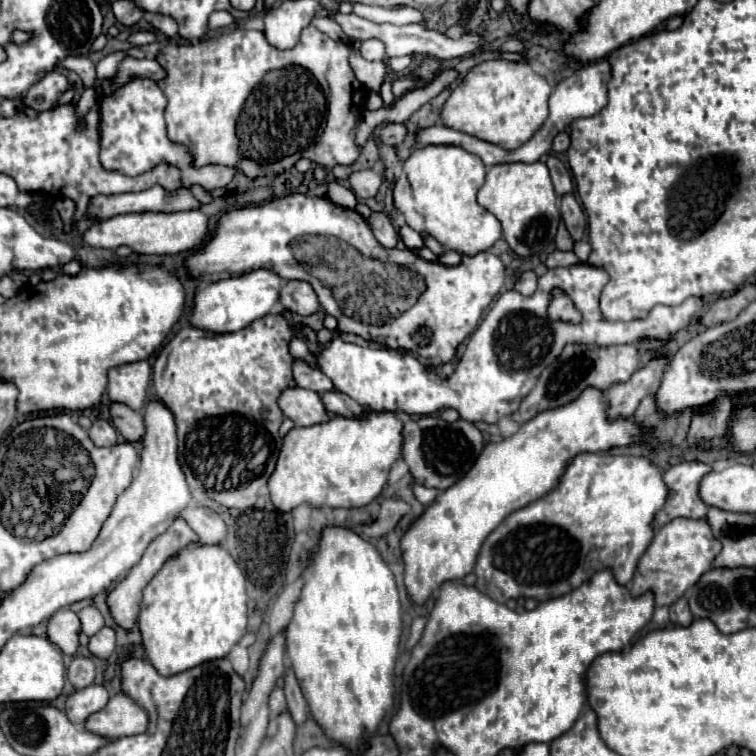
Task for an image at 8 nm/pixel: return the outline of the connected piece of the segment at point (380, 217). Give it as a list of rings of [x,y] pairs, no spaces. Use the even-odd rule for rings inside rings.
[[[373,212],[373,214],[369,216],[367,224],[371,226],[373,236],[377,238],[379,244],[383,244],[385,248],[395,248],[395,246],[397,246],[397,240],[399,240],[399,238],[397,238],[397,232],[395,232],[395,228],[393,228],[393,224],[391,224],[391,220],[389,220],[387,214],[383,214],[383,212]]]

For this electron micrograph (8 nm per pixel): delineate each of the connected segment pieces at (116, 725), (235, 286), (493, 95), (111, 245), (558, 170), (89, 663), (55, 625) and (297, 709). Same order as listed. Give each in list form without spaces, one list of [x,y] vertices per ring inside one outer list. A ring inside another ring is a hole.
[[[115,694],[107,706],[85,720],[85,730],[103,738],[141,734],[147,728],[147,714],[129,696]]]
[[[255,270],[255,272],[243,274],[239,278],[219,280],[219,282],[213,282],[213,284],[205,286],[205,288],[199,288],[195,298],[193,298],[189,324],[199,328],[199,330],[213,332],[213,334],[239,332],[245,326],[249,326],[253,320],[263,318],[265,314],[269,314],[271,306],[277,302],[279,288],[281,288],[283,282],[285,280],[275,276],[275,272]]]
[[[495,58],[489,62],[481,62],[479,66],[469,70],[469,74],[445,100],[439,118],[447,128],[497,144],[503,150],[515,150],[525,144],[545,122],[549,114],[549,94],[551,86],[541,74],[535,74],[529,64],[505,62],[501,58]]]
[[[199,210],[187,212],[139,212],[139,214],[119,214],[93,224],[83,232],[83,242],[91,248],[115,250],[119,246],[129,246],[137,254],[179,254],[199,246],[207,236],[207,216]]]
[[[547,156],[545,160],[545,166],[549,168],[551,172],[551,180],[553,180],[553,188],[555,188],[555,194],[561,196],[565,192],[571,192],[573,190],[573,184],[571,184],[571,174],[567,172],[567,168],[563,166],[563,162],[555,156]]]
[[[75,656],[69,670],[67,670],[67,678],[77,690],[87,688],[95,680],[95,662],[91,658]]]
[[[61,608],[49,618],[47,638],[53,644],[57,644],[63,654],[69,656],[75,654],[75,650],[79,648],[79,634],[81,634],[81,622],[73,610]]]
[[[285,668],[285,674],[283,674],[283,690],[285,690],[285,696],[287,696],[287,706],[289,706],[289,712],[293,716],[293,720],[297,724],[305,722],[307,718],[307,702],[303,698],[303,692],[299,688],[299,682],[293,674],[291,668]]]

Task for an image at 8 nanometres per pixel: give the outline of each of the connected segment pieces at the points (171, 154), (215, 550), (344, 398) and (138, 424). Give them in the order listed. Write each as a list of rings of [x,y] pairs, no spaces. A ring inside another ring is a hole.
[[[131,80],[131,84],[119,88],[115,96],[99,98],[101,110],[101,164],[107,170],[117,170],[127,176],[143,174],[149,170],[149,160],[165,160],[169,164],[175,164],[181,168],[183,184],[191,188],[193,184],[199,184],[207,192],[213,192],[217,188],[223,188],[231,182],[235,170],[227,166],[203,166],[195,170],[191,166],[193,158],[191,154],[173,142],[169,142],[165,132],[165,110],[167,98],[159,90],[155,80]]]
[[[191,542],[189,546],[185,546],[181,552],[177,552],[175,556],[167,558],[167,562],[163,564],[163,568],[151,578],[151,582],[145,586],[143,590],[143,600],[141,600],[141,612],[139,612],[139,630],[143,636],[143,646],[145,652],[151,660],[151,664],[155,664],[157,672],[163,676],[173,676],[175,672],[183,672],[187,668],[193,668],[195,664],[203,664],[203,660],[215,660],[215,658],[223,658],[229,654],[229,650],[241,640],[241,636],[245,634],[245,626],[247,626],[247,586],[245,586],[245,574],[241,572],[241,568],[237,566],[235,558],[229,554],[229,550],[221,544],[201,544],[201,542]]]
[[[323,392],[321,394],[323,406],[331,414],[341,414],[341,416],[359,416],[363,412],[363,406],[359,406],[355,400],[351,400],[347,394],[341,392]]]
[[[111,402],[109,404],[109,414],[111,414],[111,422],[113,426],[119,430],[119,434],[127,440],[127,442],[137,442],[141,440],[145,428],[143,428],[143,414],[131,410],[125,404],[119,402]]]

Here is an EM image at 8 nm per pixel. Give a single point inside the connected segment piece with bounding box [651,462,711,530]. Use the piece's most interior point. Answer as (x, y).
(683, 502)

